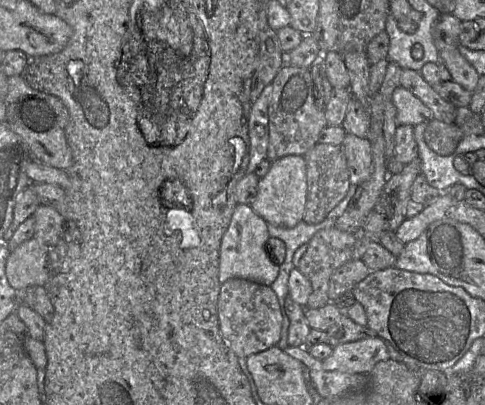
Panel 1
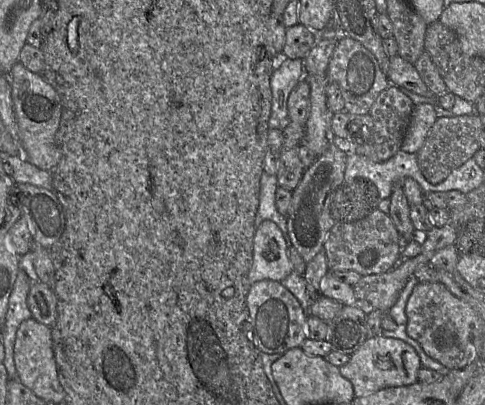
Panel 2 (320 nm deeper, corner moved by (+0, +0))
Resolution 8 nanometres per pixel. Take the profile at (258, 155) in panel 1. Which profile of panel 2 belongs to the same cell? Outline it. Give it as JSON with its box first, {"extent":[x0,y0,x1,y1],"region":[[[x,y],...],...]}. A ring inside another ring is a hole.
{"extent":[269,59,305,130],"region":[[[284,59],[277,63],[271,79],[272,108],[269,129],[284,130],[290,122],[287,102],[290,93],[305,75],[304,60]]]}

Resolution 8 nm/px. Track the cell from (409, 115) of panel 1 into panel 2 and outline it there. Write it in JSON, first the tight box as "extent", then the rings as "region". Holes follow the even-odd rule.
{"extent":[400,104,438,154],"region":[[[416,104],[406,129],[400,151],[417,154],[438,119],[436,105]]]}

